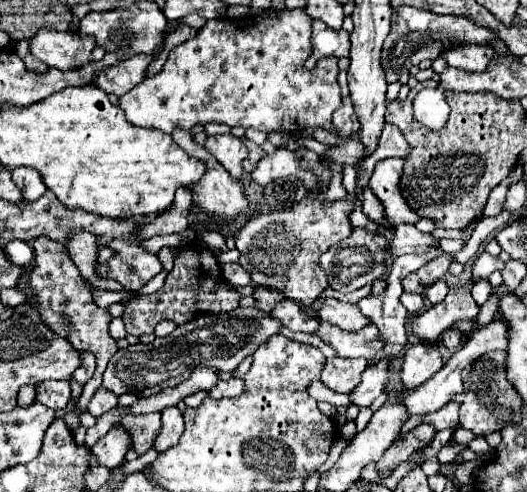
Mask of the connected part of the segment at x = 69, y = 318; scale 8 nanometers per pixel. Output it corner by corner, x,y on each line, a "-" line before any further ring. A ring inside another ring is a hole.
39,237
33,241
33,265
29,271
29,289
33,295
33,305
41,319
57,333
63,337
75,335
73,347
79,351
91,351
97,359
97,369
93,379
83,387
83,393
79,397
79,407
85,409
87,403
91,401
93,393
101,387
103,381
103,371
109,363
109,359
117,353
117,343
109,335
109,323
111,323
111,313
109,309
97,307
93,301
91,289
85,285
83,277
79,275
79,269
75,263
71,263
71,257
67,253
67,247
63,243
55,243
53,239

